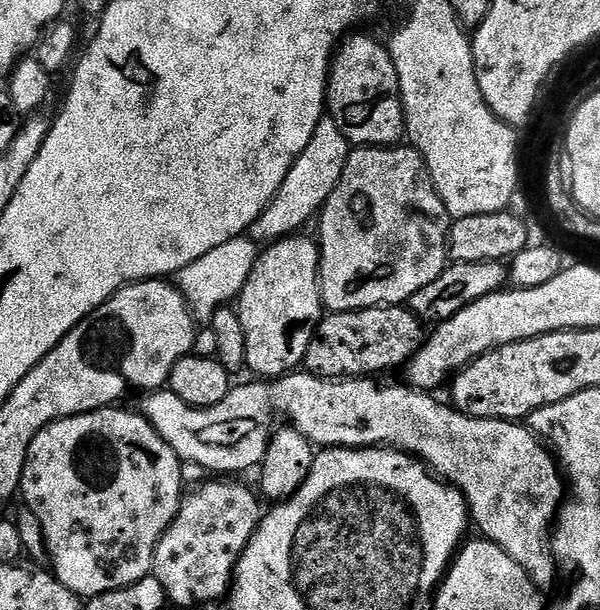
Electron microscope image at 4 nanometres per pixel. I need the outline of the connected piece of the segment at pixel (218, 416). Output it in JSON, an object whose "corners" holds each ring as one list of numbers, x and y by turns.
{"corners":[[294,370,268,383,241,384,230,387,227,398,210,408,193,408,168,390,146,392,140,397,139,411,153,429,175,450,186,465,206,468,209,474,233,474,256,469,267,454,267,446,278,423,277,416,286,416,296,432,306,436,315,446,327,448,396,448,398,452,421,461,438,481,460,492,469,509,472,523,484,539,499,546,527,574,534,584,548,590,558,579,557,565,553,562,551,529,563,500,563,476,550,449,524,423,511,420,475,418,459,412,448,403,440,404,436,395,401,384,376,384,373,378,342,378,325,380,304,370]]}

